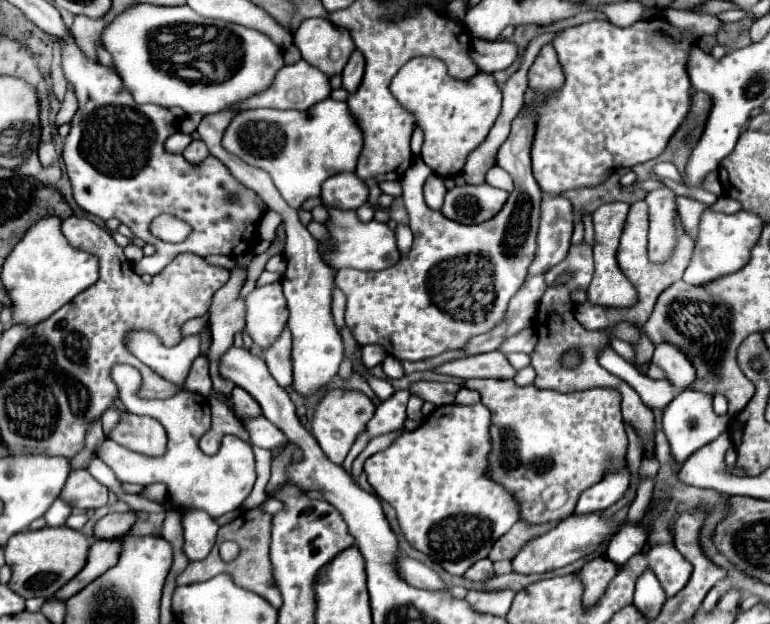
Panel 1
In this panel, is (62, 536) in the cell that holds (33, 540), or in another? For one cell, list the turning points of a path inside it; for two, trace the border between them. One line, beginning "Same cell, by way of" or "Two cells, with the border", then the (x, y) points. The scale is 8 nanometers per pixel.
Same cell, by way of (47, 536)

